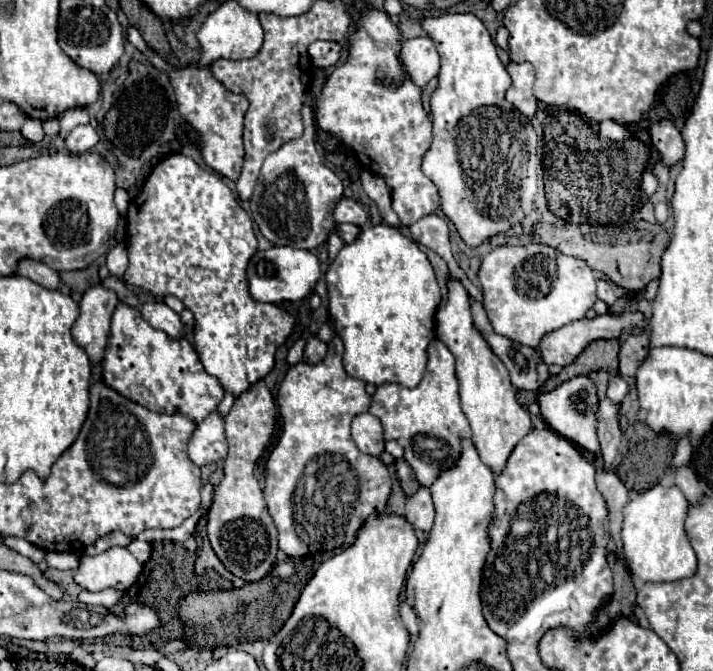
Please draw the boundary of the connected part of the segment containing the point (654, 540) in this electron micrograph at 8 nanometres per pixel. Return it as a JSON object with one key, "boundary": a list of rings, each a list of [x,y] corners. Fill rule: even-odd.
{"boundary":[[[655,485],[653,489],[647,489],[639,497],[627,503],[625,513],[623,513],[623,529],[621,529],[621,539],[623,539],[623,555],[627,561],[627,567],[631,575],[643,583],[667,583],[667,581],[679,581],[685,577],[693,577],[697,573],[697,557],[695,551],[685,535],[685,519],[687,519],[687,509],[689,503],[685,495],[681,493],[679,487],[675,485]]]}

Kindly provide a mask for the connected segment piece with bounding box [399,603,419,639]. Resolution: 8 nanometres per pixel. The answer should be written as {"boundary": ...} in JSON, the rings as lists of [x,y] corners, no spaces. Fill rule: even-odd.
{"boundary":[[[399,603],[399,611],[401,611],[401,619],[403,619],[403,623],[405,623],[405,627],[409,629],[409,633],[411,633],[411,637],[415,639],[417,637],[417,615],[415,615],[415,611],[407,605],[407,603]]]}

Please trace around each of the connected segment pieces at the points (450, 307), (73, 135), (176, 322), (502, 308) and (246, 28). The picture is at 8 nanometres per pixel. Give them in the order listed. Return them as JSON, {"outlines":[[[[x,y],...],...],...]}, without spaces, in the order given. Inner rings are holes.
{"outlines":[[[[449,279],[449,299],[443,309],[435,315],[435,337],[443,341],[457,359],[457,379],[459,379],[459,395],[463,413],[467,415],[473,431],[473,445],[481,457],[481,461],[499,475],[505,469],[505,463],[515,449],[515,445],[529,433],[531,419],[529,413],[517,403],[515,389],[509,383],[509,373],[505,365],[493,355],[487,341],[473,327],[471,311],[469,311],[469,293],[467,289]]],[[[79,125],[67,135],[65,145],[71,153],[85,153],[85,151],[93,149],[97,145],[97,141],[99,141],[99,135],[91,125]]],[[[151,301],[151,303],[143,303],[139,307],[139,313],[143,315],[143,319],[155,327],[155,329],[161,329],[165,331],[169,337],[183,337],[185,331],[183,331],[183,323],[179,319],[179,315],[169,309],[165,303],[157,303],[157,301]]],[[[527,243],[513,247],[505,245],[493,249],[481,263],[479,283],[483,289],[483,307],[495,333],[501,333],[503,337],[509,337],[529,347],[537,347],[537,341],[541,341],[545,333],[555,331],[571,321],[583,319],[587,309],[593,307],[593,303],[597,301],[597,279],[593,269],[585,261],[565,257],[543,243]],[[525,271],[529,271],[529,277],[533,279],[527,281]],[[541,275],[549,277],[549,289],[547,293],[541,291],[537,293],[537,297],[533,297],[531,293],[537,289],[537,279]]],[[[225,1],[213,13],[209,13],[209,17],[205,19],[205,23],[197,33],[197,39],[201,43],[203,57],[195,63],[195,67],[205,67],[215,59],[239,61],[239,59],[255,57],[263,45],[263,29],[255,13],[243,9],[237,1]]]]}

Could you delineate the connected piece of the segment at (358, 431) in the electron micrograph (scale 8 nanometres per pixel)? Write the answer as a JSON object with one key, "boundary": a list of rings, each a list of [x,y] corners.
{"boundary":[[[361,413],[353,419],[351,425],[351,437],[359,451],[379,457],[385,451],[385,439],[383,439],[383,427],[381,421],[371,413]]]}

